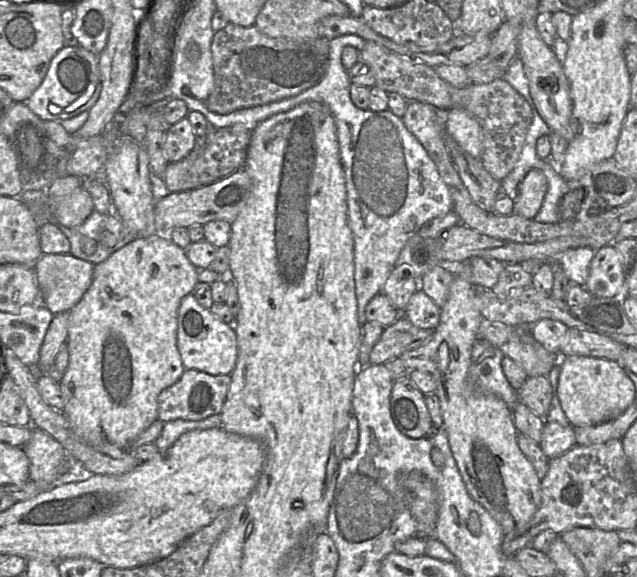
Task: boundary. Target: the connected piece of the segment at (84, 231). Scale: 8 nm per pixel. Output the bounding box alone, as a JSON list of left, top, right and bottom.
[49,211,136,265]

